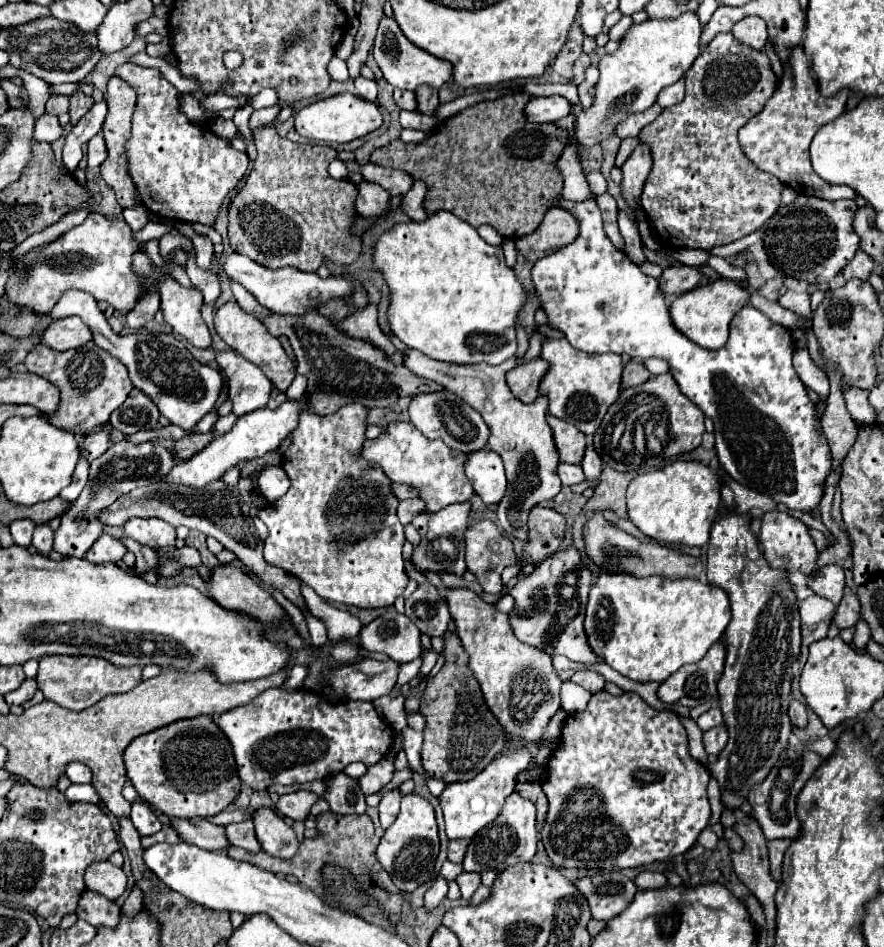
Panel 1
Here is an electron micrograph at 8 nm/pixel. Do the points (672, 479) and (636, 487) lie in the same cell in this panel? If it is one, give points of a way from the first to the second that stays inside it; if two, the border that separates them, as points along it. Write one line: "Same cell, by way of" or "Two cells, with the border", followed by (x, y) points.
Same cell, by way of (657, 493)

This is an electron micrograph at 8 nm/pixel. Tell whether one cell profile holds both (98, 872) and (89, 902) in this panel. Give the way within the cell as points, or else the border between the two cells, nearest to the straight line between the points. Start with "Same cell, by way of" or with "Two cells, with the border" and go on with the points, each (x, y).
Two cells, with the border (87, 890), (95, 891), (96, 893), (99, 893), (100, 895), (107, 897), (110, 901), (116, 902)

